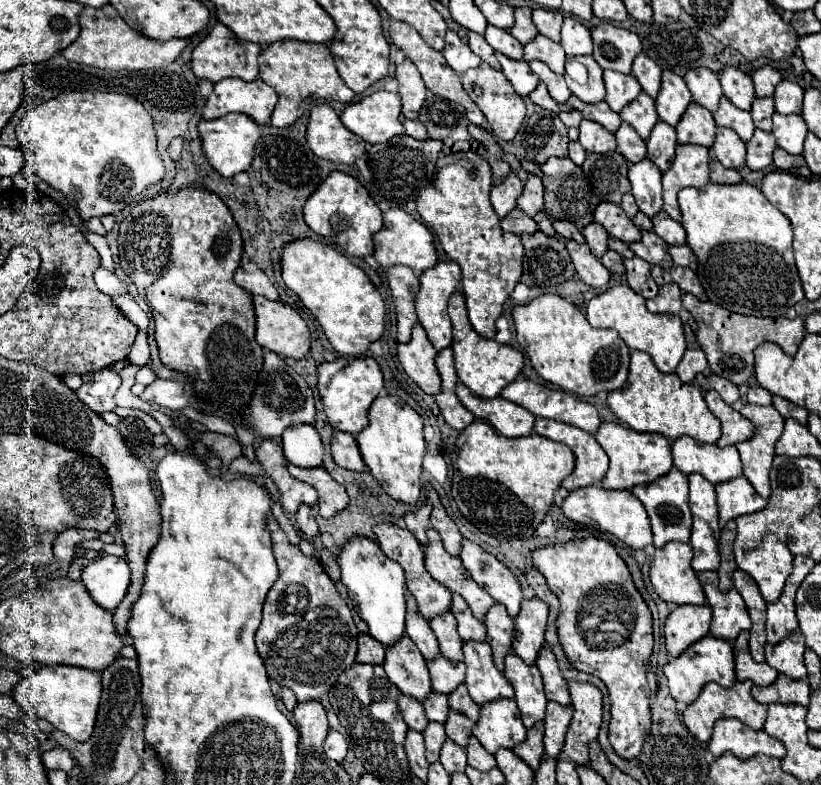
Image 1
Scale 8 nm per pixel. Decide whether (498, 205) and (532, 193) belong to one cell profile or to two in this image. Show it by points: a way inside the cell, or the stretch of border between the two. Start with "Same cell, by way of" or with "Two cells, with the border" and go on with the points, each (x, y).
Two cells, with the border (517, 207), (517, 200), (519, 199), (521, 192), (523, 191), (524, 183)

